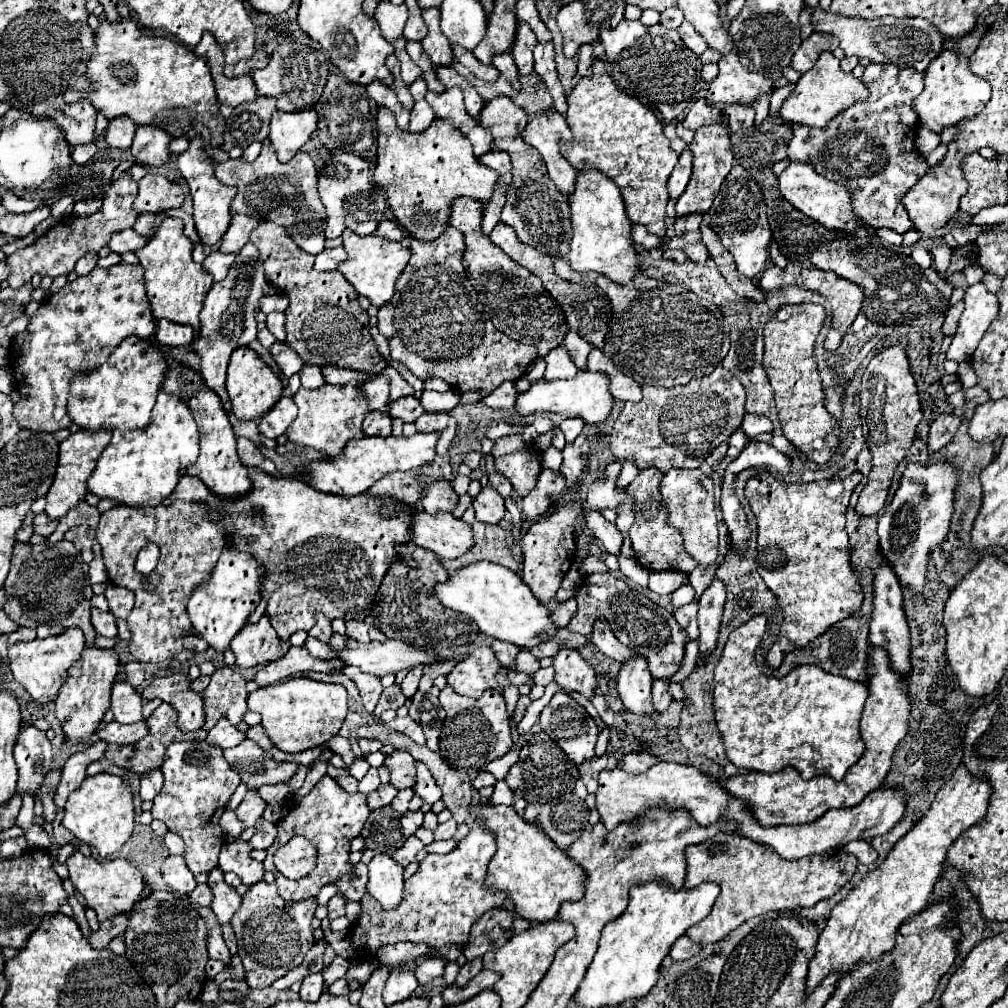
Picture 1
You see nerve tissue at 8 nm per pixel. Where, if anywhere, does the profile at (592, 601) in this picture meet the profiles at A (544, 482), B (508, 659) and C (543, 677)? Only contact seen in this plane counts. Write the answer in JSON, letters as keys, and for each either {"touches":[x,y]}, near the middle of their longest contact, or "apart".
{"A":"apart","B":"apart","C":"apart"}

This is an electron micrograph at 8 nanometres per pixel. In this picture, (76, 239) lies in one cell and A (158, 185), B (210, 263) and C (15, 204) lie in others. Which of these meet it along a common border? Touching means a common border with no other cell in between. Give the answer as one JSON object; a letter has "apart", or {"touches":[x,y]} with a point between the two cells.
{"A":{"touches":[134,199]},"B":"apart","C":"apart"}

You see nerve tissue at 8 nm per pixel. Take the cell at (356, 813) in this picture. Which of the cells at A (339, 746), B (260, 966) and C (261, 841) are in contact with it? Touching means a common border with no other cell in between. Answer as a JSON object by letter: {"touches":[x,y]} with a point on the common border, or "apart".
{"A":"apart","B":{"touches":[289,900]},"C":{"touches":[276,836]}}

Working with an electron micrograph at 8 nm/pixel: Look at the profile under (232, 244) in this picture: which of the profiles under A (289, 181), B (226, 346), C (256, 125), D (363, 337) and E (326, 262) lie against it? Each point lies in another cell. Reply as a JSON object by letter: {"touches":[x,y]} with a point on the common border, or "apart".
{"A":{"touches":[249,216]},"B":{"touches":[242,246]},"C":"apart","D":{"touches":[254,229]},"E":"apart"}

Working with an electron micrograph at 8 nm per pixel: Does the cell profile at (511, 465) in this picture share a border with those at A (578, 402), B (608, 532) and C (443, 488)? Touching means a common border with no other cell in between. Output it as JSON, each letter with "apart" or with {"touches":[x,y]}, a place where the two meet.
{"A":"apart","B":"apart","C":"apart"}

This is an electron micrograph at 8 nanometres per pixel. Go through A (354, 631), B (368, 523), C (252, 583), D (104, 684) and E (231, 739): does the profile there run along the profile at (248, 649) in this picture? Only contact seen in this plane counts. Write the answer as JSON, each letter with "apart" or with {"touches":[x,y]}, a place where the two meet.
{"A":"apart","B":{"touches":[276,631]},"C":{"touches":[234,636]},"D":"apart","E":"apart"}

